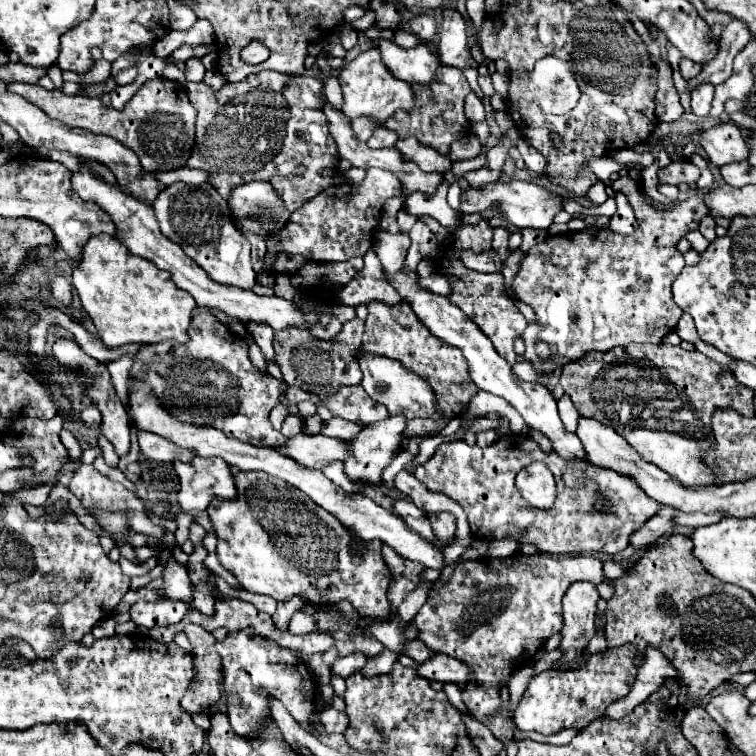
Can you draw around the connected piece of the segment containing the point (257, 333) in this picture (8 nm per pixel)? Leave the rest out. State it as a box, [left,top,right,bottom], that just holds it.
[248,326,274,360]

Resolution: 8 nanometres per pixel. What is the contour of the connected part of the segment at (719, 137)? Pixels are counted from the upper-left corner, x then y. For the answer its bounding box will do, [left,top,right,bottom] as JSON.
[700,124,748,166]

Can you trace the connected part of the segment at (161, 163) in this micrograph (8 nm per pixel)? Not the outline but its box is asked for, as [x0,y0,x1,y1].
[8,78,196,172]

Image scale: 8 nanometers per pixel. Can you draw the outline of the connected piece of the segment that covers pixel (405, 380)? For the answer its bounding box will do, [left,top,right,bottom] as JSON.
[356,346,444,422]

